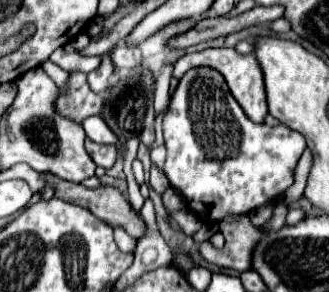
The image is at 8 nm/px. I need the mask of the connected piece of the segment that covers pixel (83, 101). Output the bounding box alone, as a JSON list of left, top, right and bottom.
[58,71,102,123]

